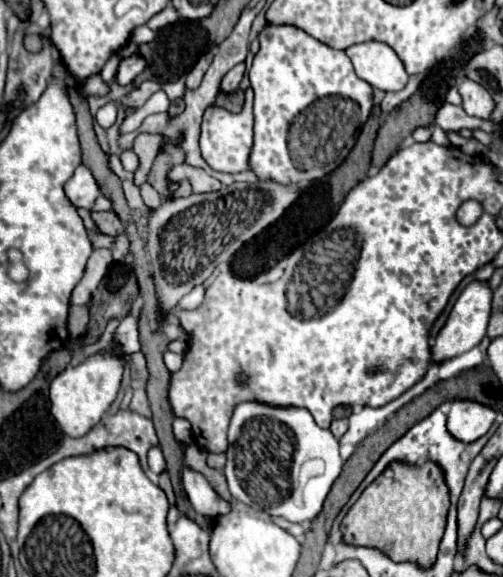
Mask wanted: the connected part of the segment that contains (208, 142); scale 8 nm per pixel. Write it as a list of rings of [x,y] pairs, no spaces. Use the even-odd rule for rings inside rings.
[[[252,88],[246,90],[246,102],[244,108],[238,114],[232,114],[224,108],[210,106],[204,112],[202,120],[202,136],[200,136],[200,148],[204,160],[210,164],[210,168],[218,172],[242,172],[250,170],[250,150],[252,150]]]

